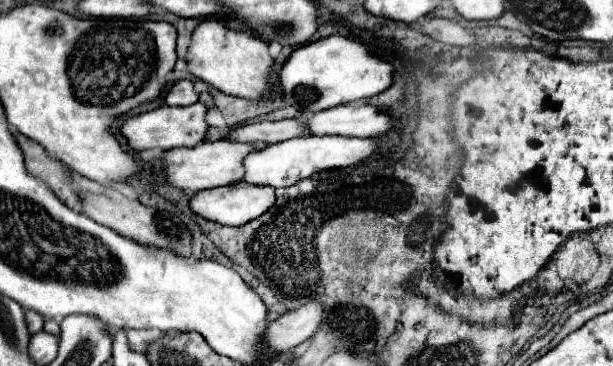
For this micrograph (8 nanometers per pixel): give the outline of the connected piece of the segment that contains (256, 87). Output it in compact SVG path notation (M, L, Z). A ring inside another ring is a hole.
M206 18L196 26L192 32L192 42L186 52L186 60L192 66L192 74L218 90L240 96L240 98L266 98L270 94L268 84L268 72L272 68L272 56L268 54L268 42L260 36L254 36L252 32L244 30L230 30L226 28L223 20ZM222 56L222 58L220 58Z

